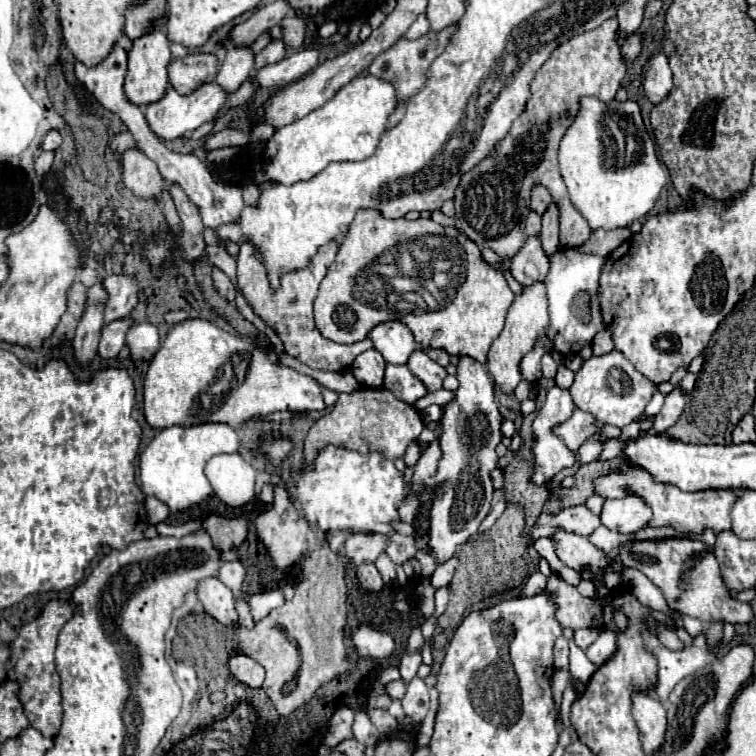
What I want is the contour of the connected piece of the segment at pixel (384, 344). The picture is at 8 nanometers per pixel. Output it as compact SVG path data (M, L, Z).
M399 320L377 324L369 332L369 338L373 340L373 348L383 354L387 364L407 364L409 354L417 350L411 330Z

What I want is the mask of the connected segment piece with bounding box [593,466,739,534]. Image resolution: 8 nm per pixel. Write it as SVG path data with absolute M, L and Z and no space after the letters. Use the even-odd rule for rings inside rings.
M617 468L609 470L607 474L593 480L595 494L607 498L623 498L627 494L635 494L645 500L645 504L653 510L653 518L649 520L651 526L673 526L677 530L689 530L689 532L703 532L705 528L711 528L715 534L731 528L731 506L739 498L735 490L699 490L699 492L683 492L671 484L659 484L653 482L653 478L639 468Z

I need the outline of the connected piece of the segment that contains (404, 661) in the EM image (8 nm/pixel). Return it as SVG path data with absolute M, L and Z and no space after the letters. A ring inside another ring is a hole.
M415 650L415 652L407 652L403 658L401 658L401 664L399 664L399 670L401 670L401 678L405 684L411 682L411 678L417 674L417 668L421 666L421 652Z

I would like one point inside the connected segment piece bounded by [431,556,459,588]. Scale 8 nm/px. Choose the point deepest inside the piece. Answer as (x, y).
(441, 576)

